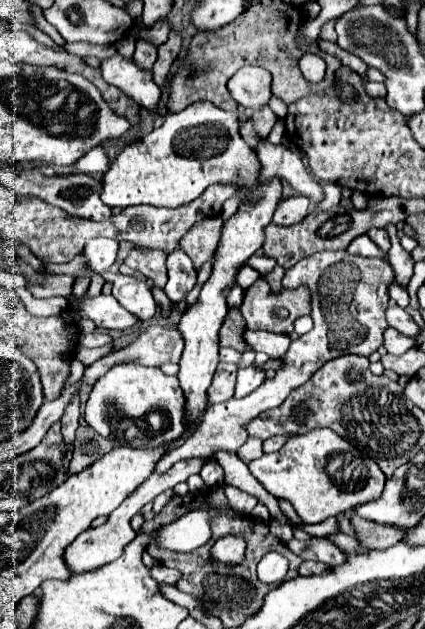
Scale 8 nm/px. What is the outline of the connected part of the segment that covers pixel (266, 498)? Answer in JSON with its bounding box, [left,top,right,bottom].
[213,450,289,524]

